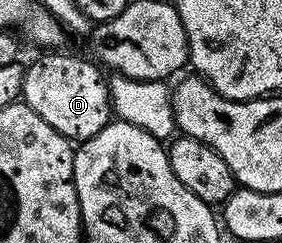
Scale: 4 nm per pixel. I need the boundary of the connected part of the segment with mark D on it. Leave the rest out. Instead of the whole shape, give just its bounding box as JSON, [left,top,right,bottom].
[22,52,112,144]

